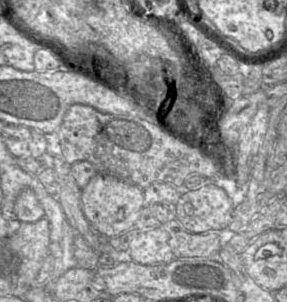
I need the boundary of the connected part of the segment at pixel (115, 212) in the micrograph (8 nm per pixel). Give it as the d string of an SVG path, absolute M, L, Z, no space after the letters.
M97 172L81 189L81 209L90 225L104 239L116 237L134 227L144 206L142 188L107 173Z

